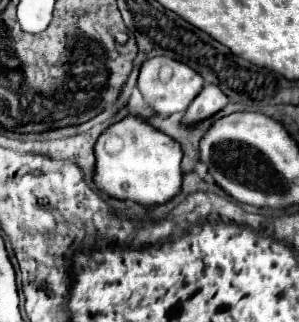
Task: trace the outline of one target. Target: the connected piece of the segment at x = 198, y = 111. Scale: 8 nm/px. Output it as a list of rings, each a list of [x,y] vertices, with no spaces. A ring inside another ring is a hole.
[[[208,84],[208,86],[204,86],[202,92],[194,98],[194,102],[188,106],[188,110],[184,112],[182,122],[184,122],[184,124],[194,124],[194,122],[198,122],[198,120],[204,120],[204,118],[216,114],[218,110],[222,110],[222,108],[226,106],[226,102],[228,102],[226,94],[224,94],[218,86]]]

